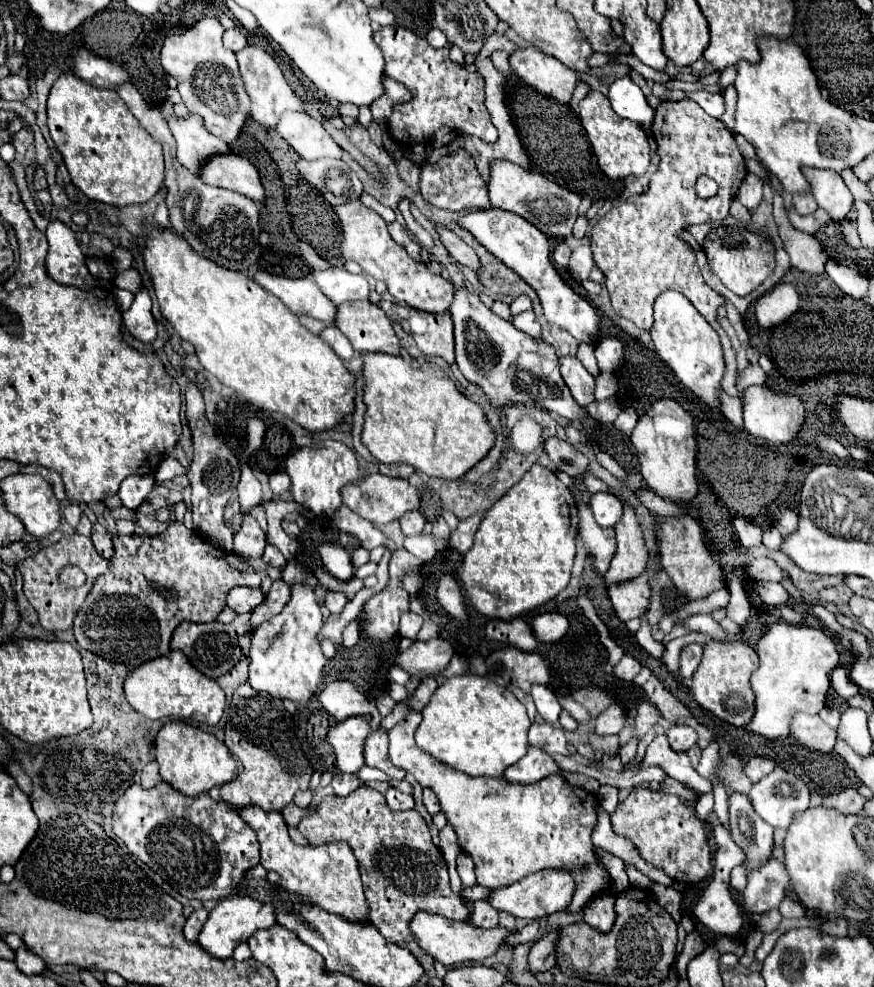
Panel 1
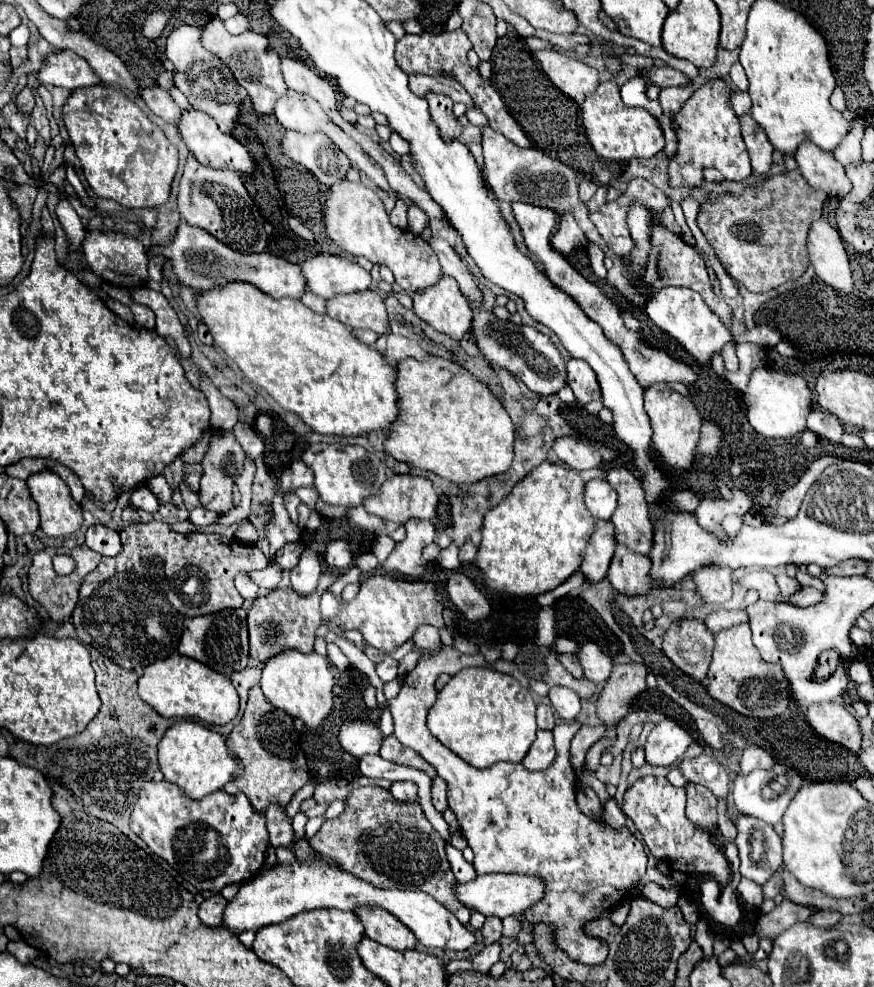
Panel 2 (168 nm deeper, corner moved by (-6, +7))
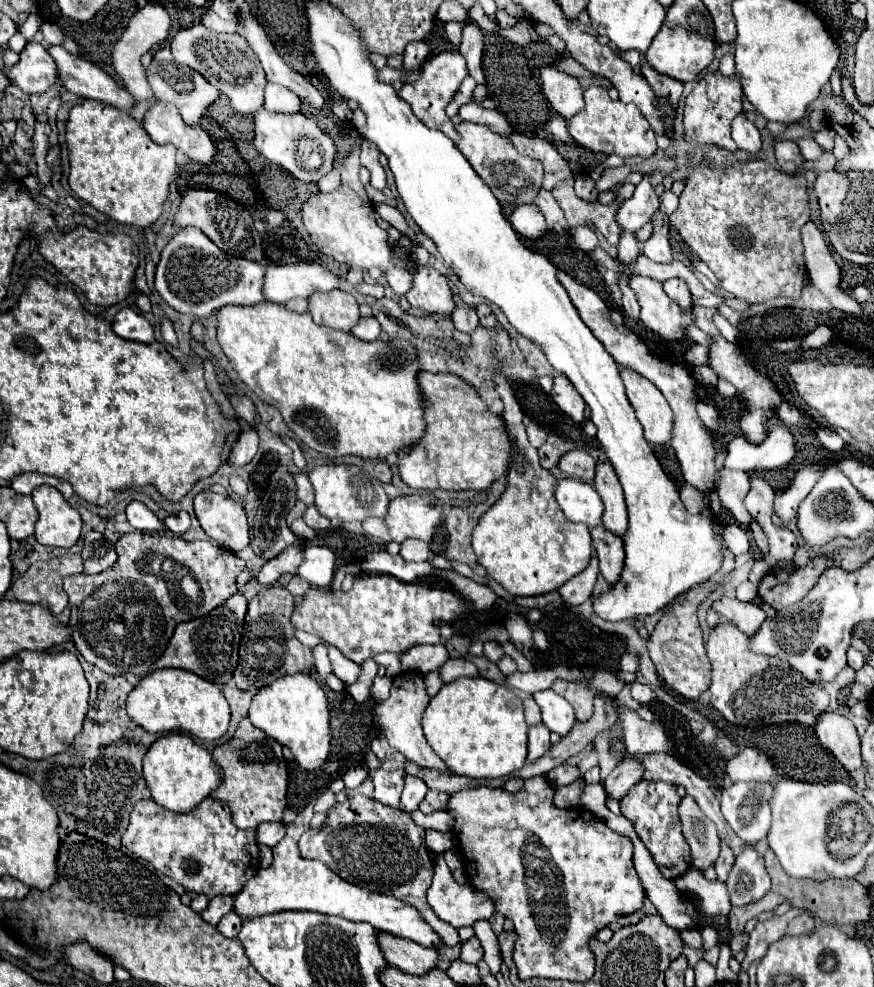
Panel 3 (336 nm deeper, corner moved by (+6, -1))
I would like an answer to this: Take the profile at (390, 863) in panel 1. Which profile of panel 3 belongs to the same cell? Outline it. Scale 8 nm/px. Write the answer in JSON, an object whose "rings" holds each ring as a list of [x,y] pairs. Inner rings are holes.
{"rings":[[[352,796],[328,812],[322,828],[302,834],[300,852],[304,858],[324,862],[332,872],[340,874],[346,882],[362,886],[370,892],[394,896],[414,906],[444,944],[460,944],[458,930],[436,920],[426,902],[426,890],[434,876],[434,862],[424,844],[424,828],[416,826],[408,812],[388,808],[366,796]]]}

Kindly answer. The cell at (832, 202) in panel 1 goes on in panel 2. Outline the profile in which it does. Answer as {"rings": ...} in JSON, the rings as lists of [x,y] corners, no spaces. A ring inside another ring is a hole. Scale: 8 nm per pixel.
{"rings":[[[802,142],[798,146],[796,162],[808,184],[816,190],[826,192],[828,196],[840,200],[852,190],[844,166],[830,152],[822,152],[810,142]]]}

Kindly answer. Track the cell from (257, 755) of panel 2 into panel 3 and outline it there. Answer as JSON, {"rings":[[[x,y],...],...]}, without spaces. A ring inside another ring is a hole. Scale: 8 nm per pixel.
{"rings":[[[244,718],[234,732],[232,740],[214,748],[214,762],[222,768],[222,784],[210,794],[214,800],[228,804],[232,812],[232,824],[242,830],[256,830],[262,822],[280,820],[286,808],[286,788],[288,788],[288,770],[282,758],[282,746],[276,740],[268,740],[264,732],[252,726]]]}

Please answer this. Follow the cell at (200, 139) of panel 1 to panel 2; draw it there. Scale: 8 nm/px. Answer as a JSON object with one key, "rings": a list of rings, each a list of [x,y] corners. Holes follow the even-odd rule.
{"rings":[[[144,88],[142,90],[142,100],[144,104],[162,120],[166,120],[172,126],[178,126],[182,120],[182,108],[178,108],[168,94],[168,90],[162,88]]]}

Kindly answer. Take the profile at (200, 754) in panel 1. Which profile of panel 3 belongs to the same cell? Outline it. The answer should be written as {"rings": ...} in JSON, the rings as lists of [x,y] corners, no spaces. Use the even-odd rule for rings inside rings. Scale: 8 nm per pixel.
{"rings":[[[166,734],[162,738],[158,738],[152,748],[148,748],[146,756],[144,756],[144,778],[146,778],[146,786],[152,794],[152,800],[172,812],[190,812],[192,808],[196,808],[206,796],[210,796],[210,792],[214,788],[218,788],[220,784],[220,768],[214,766],[212,756],[198,746],[190,736],[184,734]]]}

